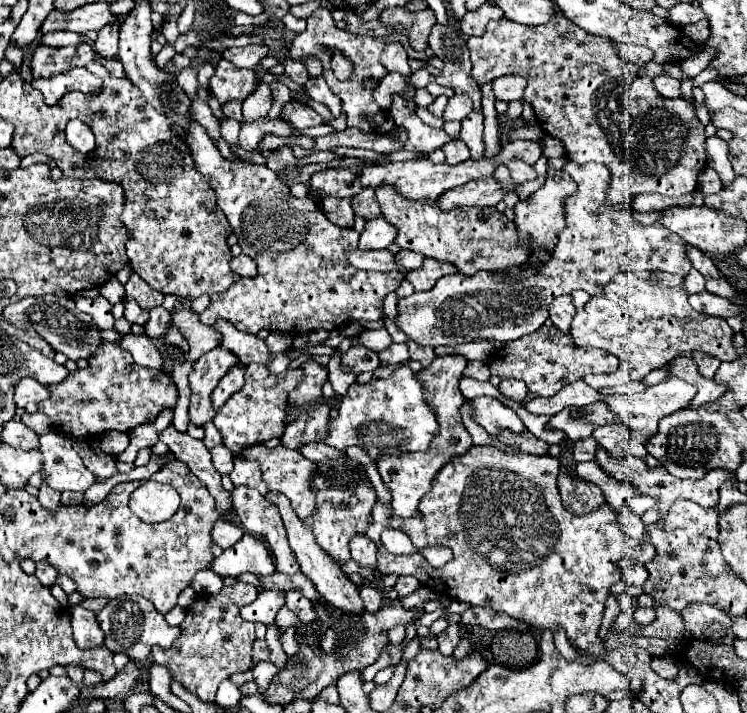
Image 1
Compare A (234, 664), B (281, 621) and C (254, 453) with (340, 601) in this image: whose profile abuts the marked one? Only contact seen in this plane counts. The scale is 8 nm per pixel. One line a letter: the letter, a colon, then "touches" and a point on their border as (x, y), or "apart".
A: apart
B: apart
C: touches (290, 504)

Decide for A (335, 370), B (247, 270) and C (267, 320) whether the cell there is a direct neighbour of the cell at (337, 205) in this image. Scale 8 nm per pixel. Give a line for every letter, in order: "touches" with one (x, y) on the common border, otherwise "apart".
A: apart
B: apart
C: touches (330, 220)

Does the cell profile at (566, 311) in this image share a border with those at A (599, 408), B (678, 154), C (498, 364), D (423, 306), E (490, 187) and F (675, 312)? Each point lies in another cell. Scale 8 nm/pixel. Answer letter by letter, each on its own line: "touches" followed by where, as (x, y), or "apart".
A: apart
B: apart
C: touches (559, 330)
D: touches (553, 300)
E: apart
F: touches (572, 321)

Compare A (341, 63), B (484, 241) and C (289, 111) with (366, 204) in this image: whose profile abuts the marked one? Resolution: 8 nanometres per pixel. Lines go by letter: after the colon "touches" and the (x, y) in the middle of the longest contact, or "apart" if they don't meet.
A: apart
B: touches (377, 202)
C: apart

